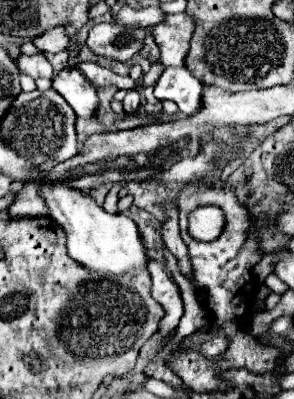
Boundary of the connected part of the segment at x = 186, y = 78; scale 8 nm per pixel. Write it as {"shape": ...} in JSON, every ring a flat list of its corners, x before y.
{"shape":[[166,66,154,86,154,94,158,100,172,100,186,116,192,116,202,108,202,84,184,66]]}

